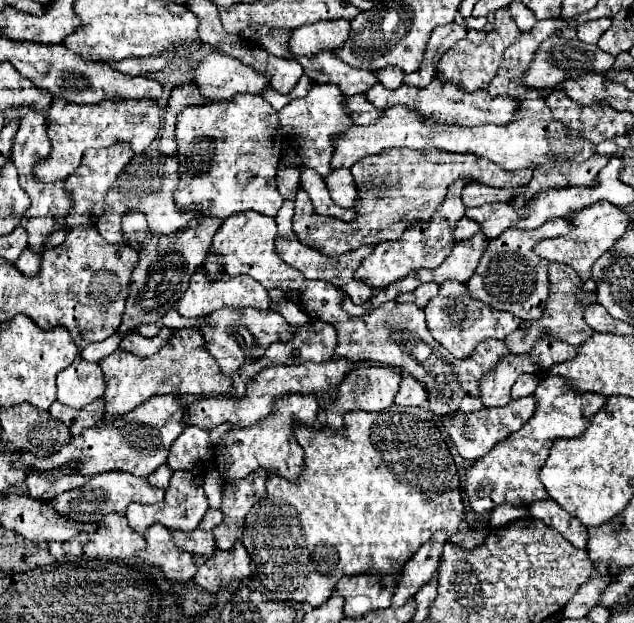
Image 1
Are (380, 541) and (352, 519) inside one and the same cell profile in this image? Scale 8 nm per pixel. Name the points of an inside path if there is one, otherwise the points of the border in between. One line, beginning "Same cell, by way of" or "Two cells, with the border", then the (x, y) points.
Same cell, by way of (364, 529)

